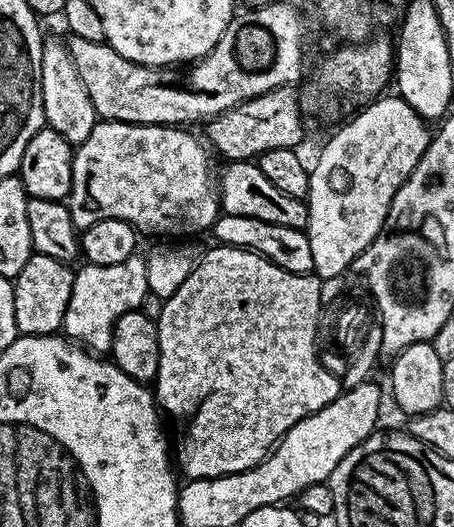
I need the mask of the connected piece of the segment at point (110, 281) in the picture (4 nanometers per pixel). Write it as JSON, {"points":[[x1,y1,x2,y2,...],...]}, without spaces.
{"points":[[143,254,131,255,126,261,118,261,118,265,94,265,88,263,81,271,74,274,74,285,70,293,70,305,66,305,66,317,64,318,63,334,67,338,83,345,92,353,108,353,112,350,112,330,118,321,128,311,134,311,142,305,142,299,150,292,148,285,150,268,147,258]]}

